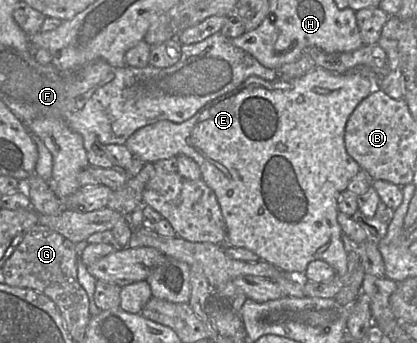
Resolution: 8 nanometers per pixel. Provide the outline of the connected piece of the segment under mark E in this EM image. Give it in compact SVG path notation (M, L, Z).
M320 67L315 68L301 77L292 79L277 78L268 81L253 75L248 77L232 91L206 104L193 117L182 123L161 120L136 130L127 139L125 146L135 158L140 158L151 163L179 155L186 155L193 159L200 168L201 179L214 191L217 197L226 223L226 242L229 246L248 249L255 253L260 260L273 265L286 274L303 276L310 262L322 260L329 264L339 276L344 277L348 269L349 249L356 245L349 242L338 223L338 201L342 192L345 192L347 189L350 181L361 171L358 163L346 150L344 141L345 127L357 105L375 90L374 79L370 79L361 74L336 73Z

